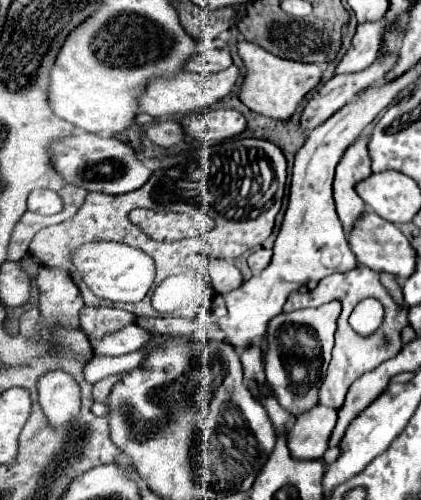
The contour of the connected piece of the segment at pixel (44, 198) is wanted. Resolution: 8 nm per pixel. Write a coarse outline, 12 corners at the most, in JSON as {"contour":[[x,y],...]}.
{"contour":[[35,189],[27,199],[29,211],[55,215],[63,201],[49,189]]}

